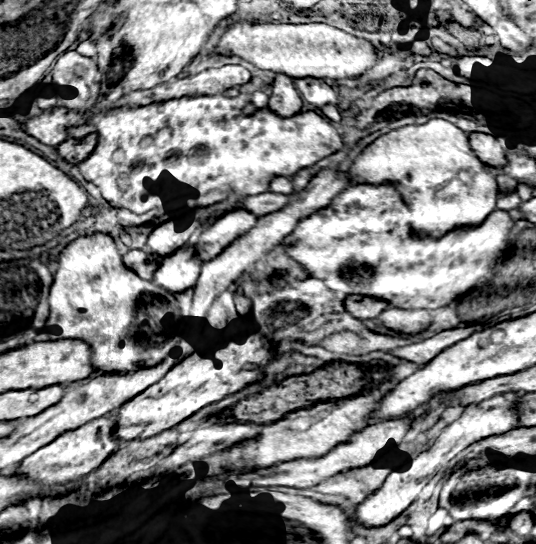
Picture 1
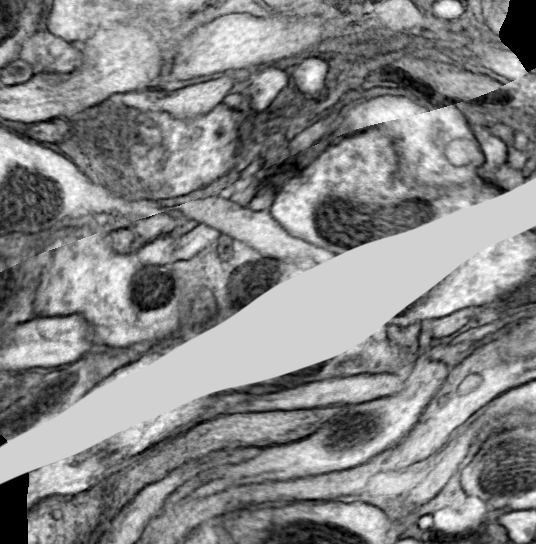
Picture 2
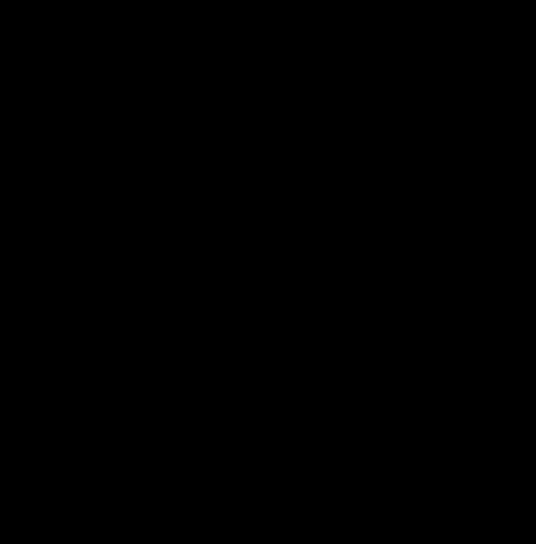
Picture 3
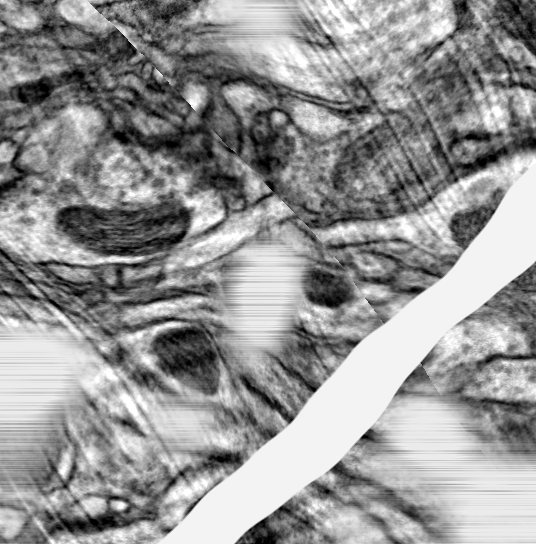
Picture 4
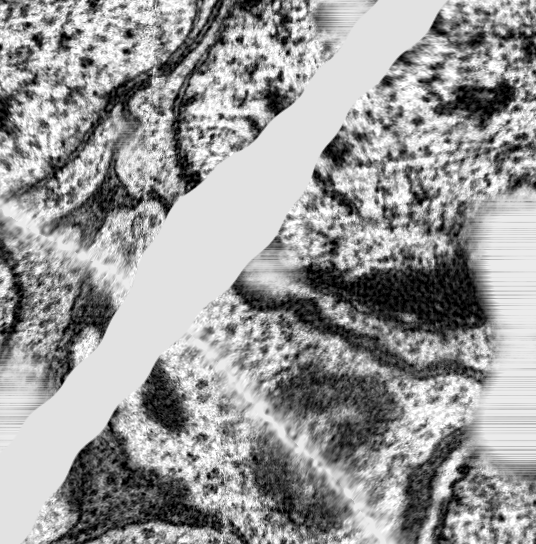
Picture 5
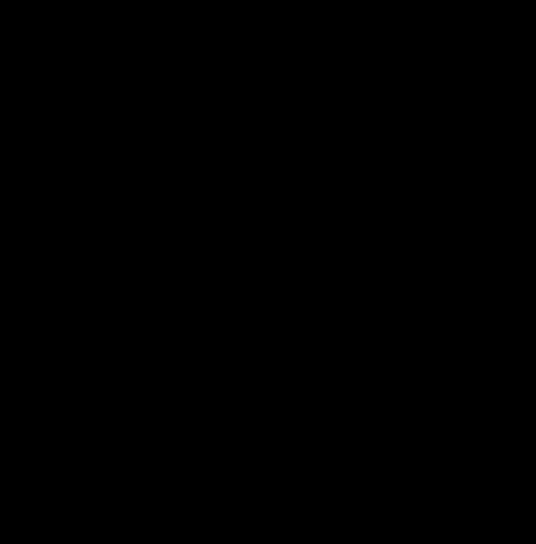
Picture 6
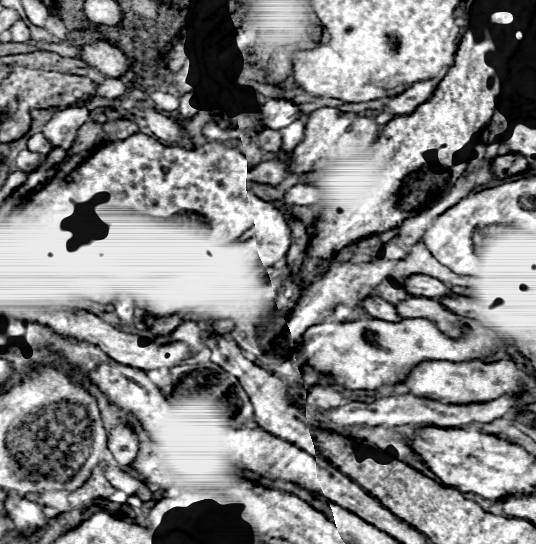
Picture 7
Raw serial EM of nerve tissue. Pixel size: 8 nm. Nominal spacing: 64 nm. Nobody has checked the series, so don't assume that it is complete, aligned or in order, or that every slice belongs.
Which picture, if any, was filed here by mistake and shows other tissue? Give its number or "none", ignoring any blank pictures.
5

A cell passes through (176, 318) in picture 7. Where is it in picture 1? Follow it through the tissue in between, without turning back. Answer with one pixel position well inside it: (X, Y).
(363, 308)

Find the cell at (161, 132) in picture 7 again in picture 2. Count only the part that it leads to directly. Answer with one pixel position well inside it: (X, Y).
(305, 140)

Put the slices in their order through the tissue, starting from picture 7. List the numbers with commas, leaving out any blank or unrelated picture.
7, 4, 2, 1

